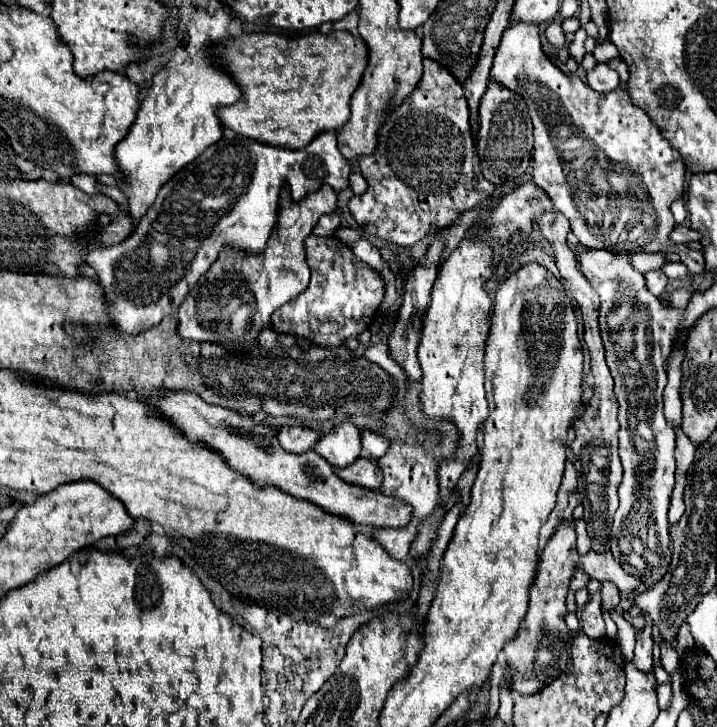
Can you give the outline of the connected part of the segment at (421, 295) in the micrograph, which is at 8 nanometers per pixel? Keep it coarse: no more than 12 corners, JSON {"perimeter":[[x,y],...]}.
{"perimeter":[[443,242],[407,278],[389,338],[409,384],[421,378],[417,342]]}

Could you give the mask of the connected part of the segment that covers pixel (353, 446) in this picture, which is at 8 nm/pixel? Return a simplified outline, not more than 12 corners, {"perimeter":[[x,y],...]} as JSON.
{"perimeter":[[341,422],[317,442],[315,452],[345,468],[361,456],[361,432]]}

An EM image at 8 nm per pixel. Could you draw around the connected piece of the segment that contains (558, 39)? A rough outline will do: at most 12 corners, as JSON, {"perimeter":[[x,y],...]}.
{"perimeter":[[551,22],[545,30],[547,42],[555,50],[565,46],[561,22]]}

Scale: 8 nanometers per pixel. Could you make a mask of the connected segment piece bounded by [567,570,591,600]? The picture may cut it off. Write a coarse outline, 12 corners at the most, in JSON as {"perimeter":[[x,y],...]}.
{"perimeter":[[583,570],[575,572],[567,598],[575,600],[575,592],[589,584]]}

